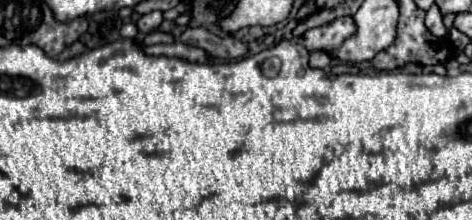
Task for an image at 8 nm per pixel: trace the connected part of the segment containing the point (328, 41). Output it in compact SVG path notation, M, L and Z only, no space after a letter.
M342 17L334 19L334 23L328 23L326 27L314 27L300 37L296 37L298 43L302 43L308 51L334 51L338 49L344 39L356 33L356 23L352 17Z

